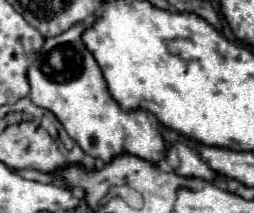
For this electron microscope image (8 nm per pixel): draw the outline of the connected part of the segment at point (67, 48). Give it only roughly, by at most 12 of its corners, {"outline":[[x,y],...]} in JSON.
{"outline":[[91,23],[45,41],[29,99],[105,163],[157,165],[165,139],[125,113],[81,41]]}

